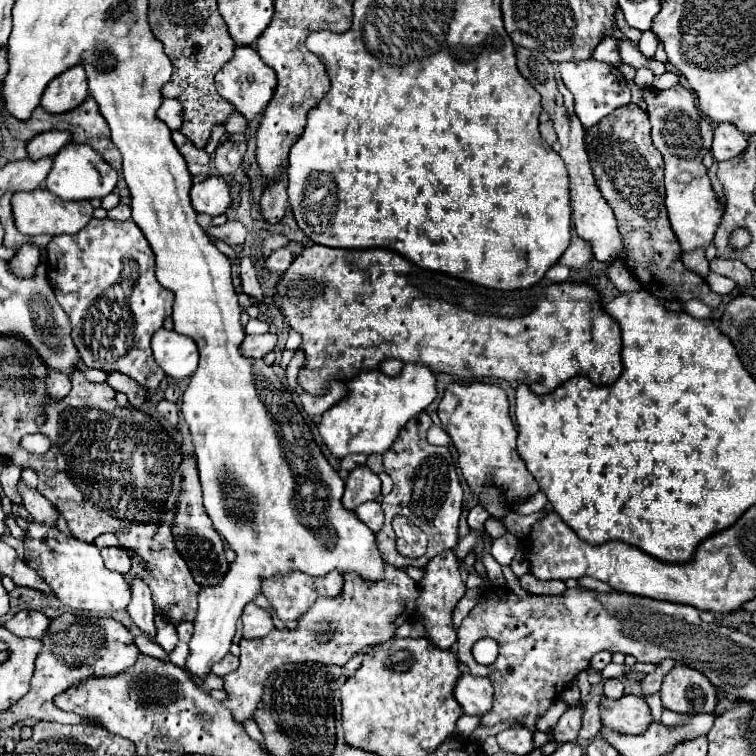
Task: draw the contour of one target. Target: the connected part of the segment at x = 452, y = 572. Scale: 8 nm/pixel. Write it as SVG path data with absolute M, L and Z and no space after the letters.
M453 551L439 553L439 557L433 557L429 565L425 567L425 579L421 581L421 591L419 591L419 607L417 611L423 617L429 641L437 645L439 649L451 649L451 645L457 641L457 631L451 623L451 613L457 605L457 601L465 595L465 583L461 581L459 575L459 563Z

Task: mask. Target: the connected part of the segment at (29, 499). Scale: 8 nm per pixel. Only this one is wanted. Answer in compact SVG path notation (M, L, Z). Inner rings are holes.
M25 481L17 483L17 491L23 499L23 507L33 517L33 521L47 521L49 525L55 525L57 521L57 509L41 497L41 493L33 487L29 487Z

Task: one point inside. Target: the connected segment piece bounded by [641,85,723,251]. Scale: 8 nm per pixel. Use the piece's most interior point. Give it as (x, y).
(683, 136)

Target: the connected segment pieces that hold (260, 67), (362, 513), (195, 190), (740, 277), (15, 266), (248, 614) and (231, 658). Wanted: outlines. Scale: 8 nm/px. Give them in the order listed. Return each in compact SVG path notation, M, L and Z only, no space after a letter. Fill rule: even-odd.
M247 47L247 49L235 49L233 59L229 63L225 63L223 69L215 75L215 85L217 85L219 95L223 99L227 99L231 105L235 105L237 111L247 121L251 121L271 101L275 85L277 85L277 79L275 79L275 71L261 61L261 57L257 55L257 51L253 51L251 47Z
M367 501L367 503L359 505L359 507L355 509L355 513L357 513L357 517L359 517L373 533L377 533L377 531L381 529L381 525L383 525L383 511L381 511L381 505L379 505L377 501Z
M209 175L191 187L191 205L197 213L207 213L211 217L223 215L229 203L229 187L219 175Z
M715 257L711 263L711 271L713 273L719 273L719 275L725 275L725 277L731 277L735 283L739 285L751 285L753 283L753 277L751 277L751 271L735 261L735 259L723 259L723 257Z
M25 243L17 255L9 261L11 271L17 277L29 277L35 271L35 265L39 265L39 249L33 243Z
M255 603L245 605L241 619L243 619L243 637L245 639L261 639L267 633L271 633L271 629L275 627L269 611L257 607Z
M227 653L219 663L215 664L215 667L211 668L211 672L215 675L225 677L227 673L235 671L237 667L239 667L239 659L237 659L233 653Z

